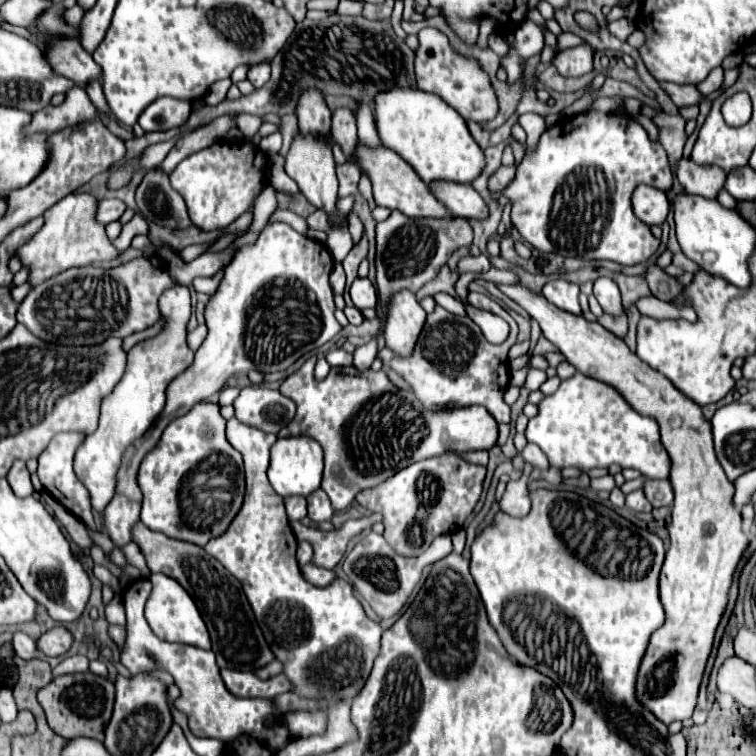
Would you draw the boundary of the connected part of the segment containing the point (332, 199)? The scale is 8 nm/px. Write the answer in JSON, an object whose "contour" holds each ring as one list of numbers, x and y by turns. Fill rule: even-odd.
{"contour":[[296,133,290,151,286,155,286,173,298,183,300,191,312,205,316,205,318,209,326,209,332,219,338,215,334,207,338,199,338,181,330,141,314,141,314,137,302,137,302,133]]}

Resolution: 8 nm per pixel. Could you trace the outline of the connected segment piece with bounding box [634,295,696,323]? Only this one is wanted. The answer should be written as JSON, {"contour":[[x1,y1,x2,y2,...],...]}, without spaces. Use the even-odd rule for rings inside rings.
{"contour":[[654,295,648,297,640,297,636,303,636,309,640,311,640,315,648,315,654,319,686,319,686,321,696,321,696,313,692,307,674,307,672,303,664,303]]}

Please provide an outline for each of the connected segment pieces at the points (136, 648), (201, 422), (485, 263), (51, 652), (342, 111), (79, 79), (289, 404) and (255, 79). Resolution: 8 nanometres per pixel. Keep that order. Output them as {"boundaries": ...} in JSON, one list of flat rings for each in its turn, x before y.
{"boundaries":[[[140,577,132,581,124,593,122,601,126,607,126,641,120,653,120,663,132,673,144,673,150,669,164,669,174,677,174,683,180,689,180,697,176,699,176,707,188,715,188,727,196,737,214,737,222,743,228,743,236,739,242,733,252,735,256,741,264,743,278,743,278,747,284,747,290,739,290,733,286,725,282,723,282,717,276,721,274,727,264,725,264,717,268,715,278,715,274,703,270,699,238,699,234,697,218,671,216,657,212,651,198,649,194,645,184,645,184,643,166,643,154,635,150,629,146,617,144,617,144,603,146,597,150,595,150,581,146,577]],[[210,401,196,403,186,415,174,419,162,433,160,443,152,449,138,471,138,485,144,493,140,521,154,531,162,531,168,537,190,541,204,547,212,537,222,535,230,521,242,507,244,497,244,463,242,455,230,447,226,435,226,419,220,415,220,407]],[[476,255,476,257,468,257,468,259,462,259,460,265,458,265,458,271,460,273,466,273,466,271,472,271,472,273,486,273,490,269,490,259,486,255]],[[60,625,48,629,44,635,40,635,36,639,36,645,38,645,38,651,42,655,48,655,48,657,60,657,60,655,66,655,70,645,72,645,72,633]],[[338,107,332,111,332,127,330,133,334,133,334,143,338,143,344,151,344,155,350,159,352,151,358,143,356,137,356,117,350,109]],[[58,37,50,49,44,49,44,57,54,73,72,79,76,85,86,85,86,81,102,77,102,69,96,65,92,55,82,49,78,39]],[[264,385,244,387,234,401,234,409,240,423,274,435,284,429,296,413,294,401,284,397,280,391,268,389]],[[258,63,248,71,248,81,258,89,270,79,270,65,268,63]]]}

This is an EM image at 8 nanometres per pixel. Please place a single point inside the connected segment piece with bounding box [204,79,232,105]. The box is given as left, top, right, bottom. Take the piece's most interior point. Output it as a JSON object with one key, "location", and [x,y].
{"location":[216,93]}

